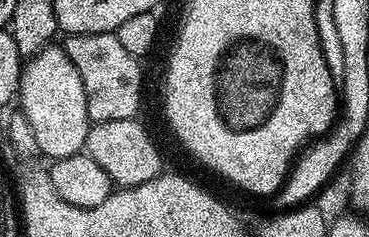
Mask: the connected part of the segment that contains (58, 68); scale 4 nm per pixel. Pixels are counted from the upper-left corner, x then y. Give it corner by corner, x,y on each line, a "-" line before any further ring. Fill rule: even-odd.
65,46
43,47
25,60
16,103
32,127
39,152
46,154
47,160
72,157
85,148
88,129
92,124
80,73
76,73
76,65
72,65

